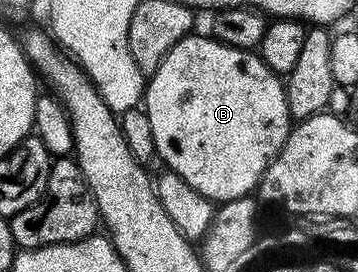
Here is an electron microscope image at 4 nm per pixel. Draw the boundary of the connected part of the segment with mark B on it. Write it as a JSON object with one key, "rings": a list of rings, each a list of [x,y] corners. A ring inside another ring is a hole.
{"rings":[[[211,35],[197,36],[185,37],[179,43],[175,43],[175,47],[171,47],[171,51],[167,51],[163,63],[159,63],[157,70],[148,78],[143,108],[147,119],[151,119],[151,132],[155,134],[155,147],[157,148],[156,156],[162,157],[169,164],[166,166],[172,172],[180,175],[187,183],[191,183],[191,187],[195,187],[195,191],[199,191],[199,195],[203,195],[207,200],[214,203],[224,203],[240,197],[248,197],[260,186],[261,176],[267,171],[269,164],[279,155],[283,143],[287,143],[289,138],[291,128],[289,100],[285,94],[285,81],[269,69],[267,63],[256,52],[225,45],[221,41],[216,41]]]}

